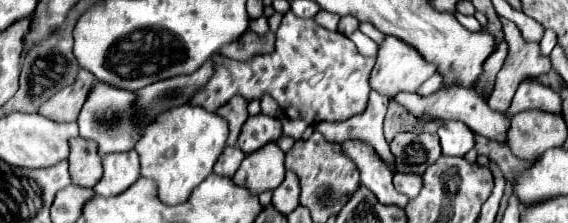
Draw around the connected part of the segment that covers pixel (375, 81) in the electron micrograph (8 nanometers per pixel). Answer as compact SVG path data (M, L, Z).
M386 36L384 42L378 48L376 64L370 72L370 88L376 90L378 94L384 94L388 98L396 96L398 92L416 92L422 82L426 82L432 74L436 74L436 66L424 62L424 58L414 50L408 48L406 44L400 44L394 36Z

